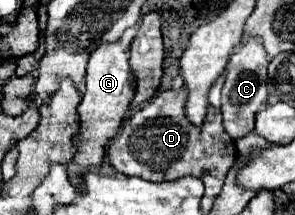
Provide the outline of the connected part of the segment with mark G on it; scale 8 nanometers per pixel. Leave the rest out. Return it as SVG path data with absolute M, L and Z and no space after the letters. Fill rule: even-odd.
M113 41L113 43L101 43L93 49L91 57L89 57L89 65L87 65L87 77L85 77L85 95L83 101L77 109L79 113L79 131L73 139L75 143L75 155L73 155L73 163L81 165L81 167L73 167L73 185L77 187L77 181L81 181L81 173L87 171L89 165L101 165L103 163L103 155L105 155L105 145L109 139L115 137L121 119L135 95L135 75L131 71L129 65L129 51L121 45L121 41Z

